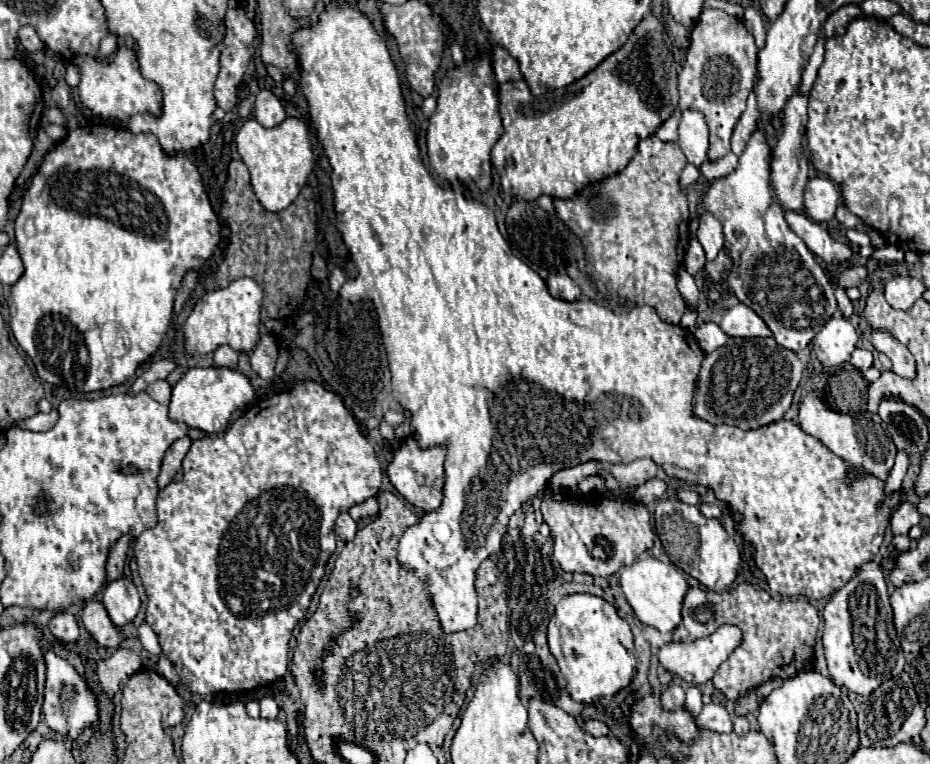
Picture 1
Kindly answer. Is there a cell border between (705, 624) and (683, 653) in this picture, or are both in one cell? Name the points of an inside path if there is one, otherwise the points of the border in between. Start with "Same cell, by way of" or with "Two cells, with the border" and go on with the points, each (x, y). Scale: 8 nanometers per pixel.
Two cells, with the border (672, 641), (678, 643), (694, 642), (709, 636), (709, 634), (715, 632), (723, 624), (738, 626), (742, 630), (743, 638)

